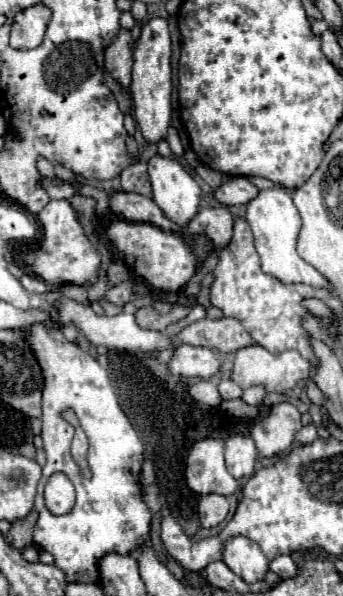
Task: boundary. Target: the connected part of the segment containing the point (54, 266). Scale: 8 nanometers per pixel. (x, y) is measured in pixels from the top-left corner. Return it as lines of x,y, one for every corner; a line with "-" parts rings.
66,199
50,201
40,211
40,225
44,229
42,247
20,253
26,269
34,275
40,275
52,287
60,287
64,283
76,283
76,285
94,283
100,267
100,255
96,253
92,243
86,239
84,229
78,223
78,215
70,207
70,203

